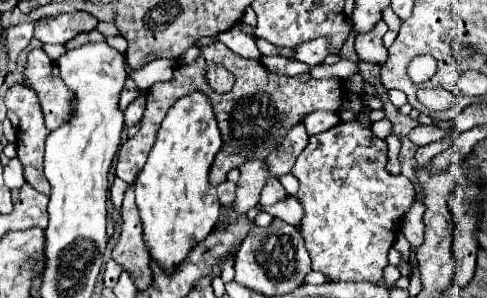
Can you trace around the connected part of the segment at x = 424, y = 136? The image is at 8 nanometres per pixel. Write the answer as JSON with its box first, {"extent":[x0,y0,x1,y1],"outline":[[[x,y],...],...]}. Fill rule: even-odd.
{"extent":[408,126,450,146],"outline":[[[418,126],[418,128],[414,128],[414,130],[408,134],[408,138],[410,138],[416,146],[424,146],[424,144],[436,142],[436,140],[448,136],[448,134],[450,134],[450,128],[448,128],[448,130],[442,130],[442,128],[438,128],[438,126]]]}

